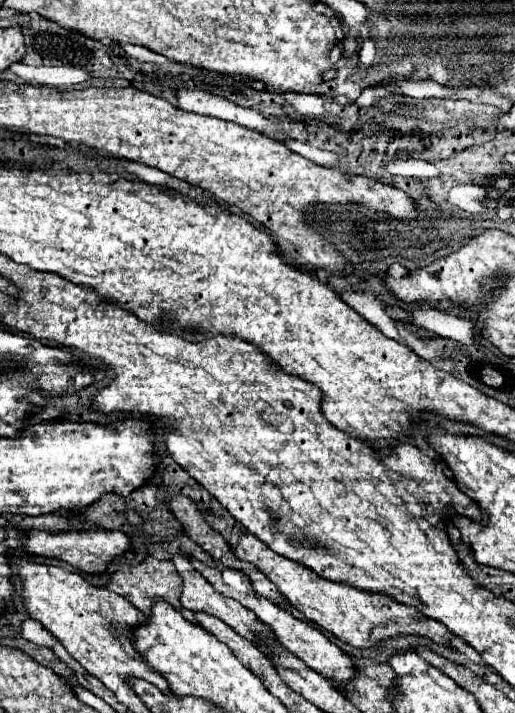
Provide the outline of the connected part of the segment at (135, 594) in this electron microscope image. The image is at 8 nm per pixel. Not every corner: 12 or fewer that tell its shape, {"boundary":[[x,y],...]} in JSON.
{"boundary":[[153,557],[117,569],[107,587],[149,613],[151,599],[163,597],[185,619],[181,577],[171,561]]}

